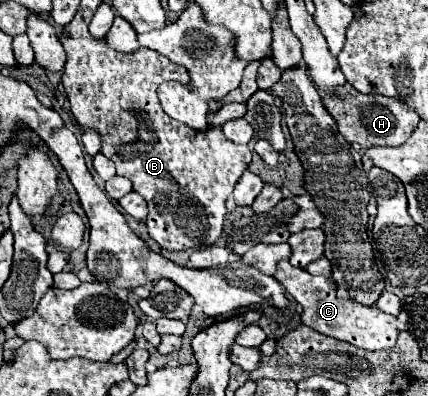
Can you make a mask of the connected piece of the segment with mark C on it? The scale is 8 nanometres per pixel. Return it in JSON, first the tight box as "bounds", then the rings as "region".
{"bounds":[284,267,410,351],"region":[[[292,267],[292,279],[296,279],[296,283],[284,283],[284,287],[302,305],[302,323],[322,335],[330,335],[352,345],[362,345],[368,351],[380,351],[392,349],[396,345],[396,335],[410,328],[410,325],[407,325],[409,323],[398,321],[394,315],[388,315],[376,307],[360,305],[350,297],[344,297],[326,277],[314,277],[304,269]]]}

